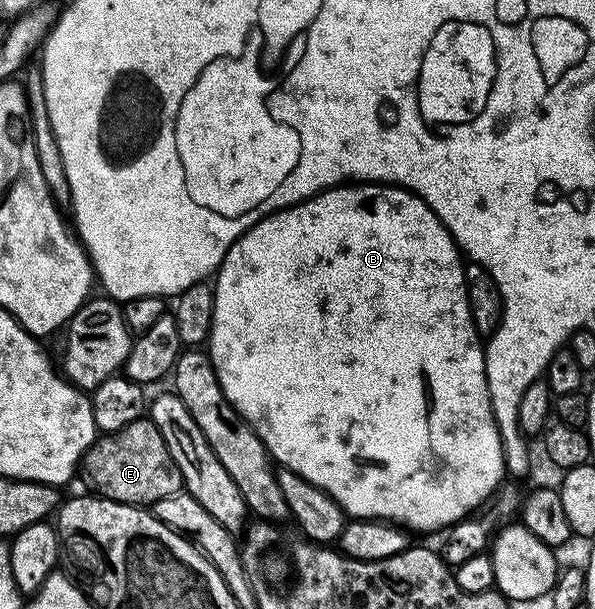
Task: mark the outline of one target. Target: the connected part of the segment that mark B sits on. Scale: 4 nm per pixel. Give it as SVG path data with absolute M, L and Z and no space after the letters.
M345 183L337 185L334 189L326 189L322 193L315 193L306 201L291 205L289 209L279 209L277 213L271 213L269 217L262 218L257 225L246 230L228 248L224 262L220 264L220 268L215 274L212 330L206 340L206 352L212 359L212 366L218 375L218 383L222 387L226 399L240 412L240 416L248 422L252 430L259 435L261 443L268 449L269 457L277 466L302 475L302 479L306 479L310 483L314 483L314 487L326 491L326 495L333 497L349 518L387 521L393 525L399 525L401 529L411 531L413 534L415 534L414 532L432 533L435 529L444 531L463 521L469 515L475 514L501 488L502 482L505 480L505 478L503 479L506 477L506 470L502 439L496 426L494 411L490 403L490 391L486 383L486 367L484 366L486 345L482 340L482 334L476 329L476 324L472 322L472 308L468 302L468 284L464 282L465 268L462 254L456 248L456 240L450 236L444 224L438 219L438 215L434 215L434 211L430 211L430 207L421 197L411 193L409 189L401 189L399 185Z

